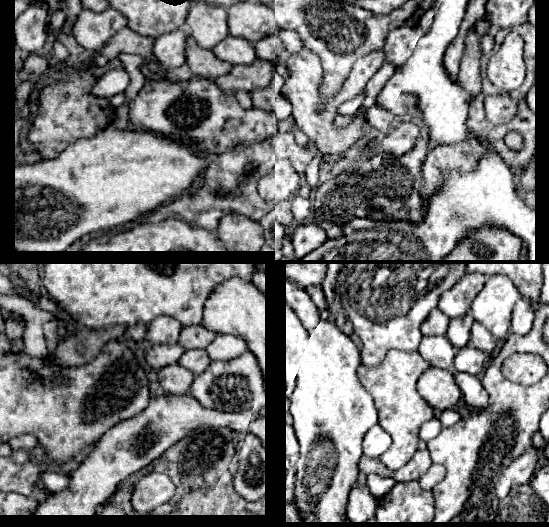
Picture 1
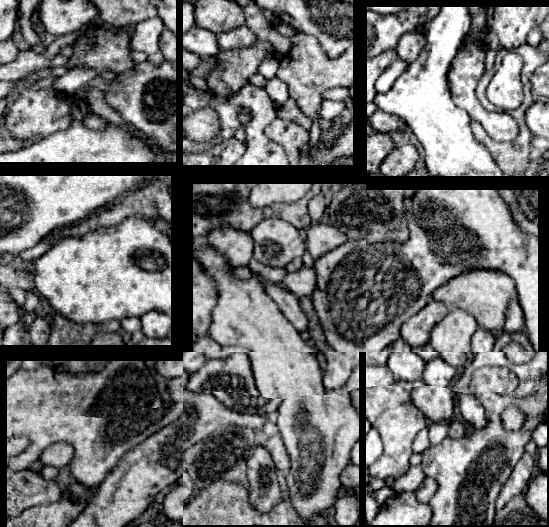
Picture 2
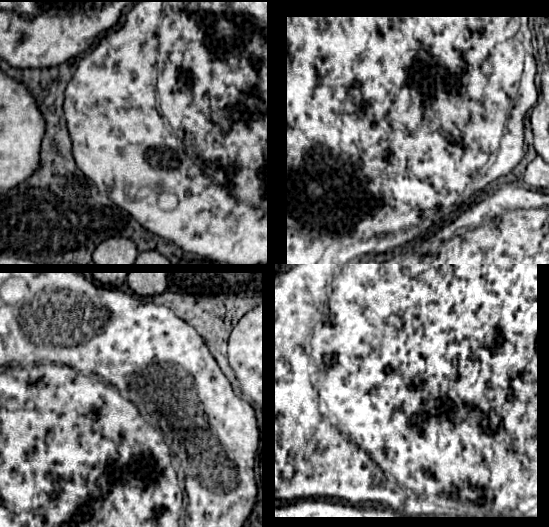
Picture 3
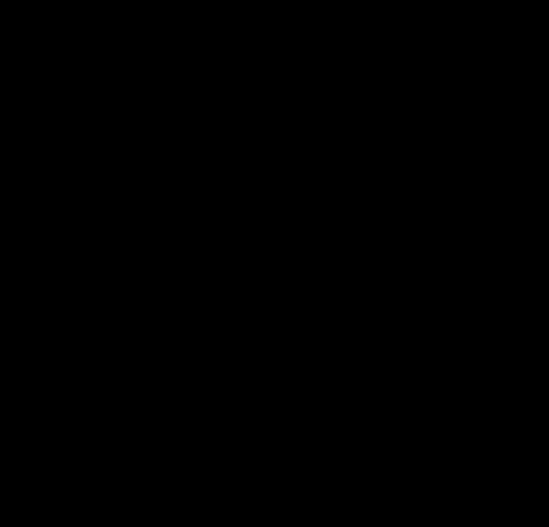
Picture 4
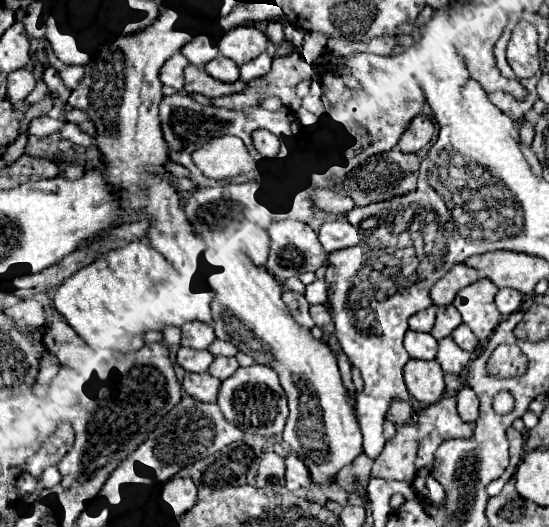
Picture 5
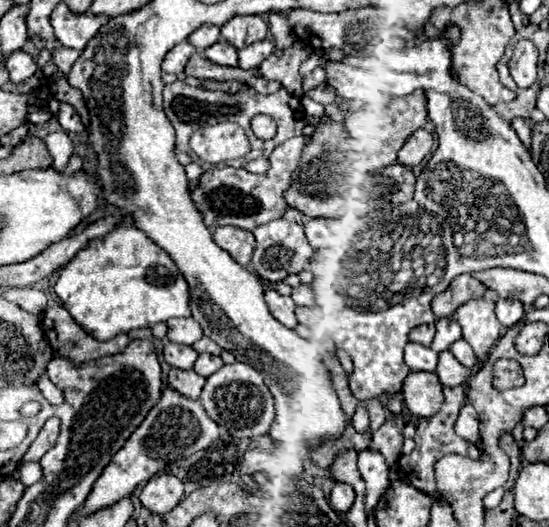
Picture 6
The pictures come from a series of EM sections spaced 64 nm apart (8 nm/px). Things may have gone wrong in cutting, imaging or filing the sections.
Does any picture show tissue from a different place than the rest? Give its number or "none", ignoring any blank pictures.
3

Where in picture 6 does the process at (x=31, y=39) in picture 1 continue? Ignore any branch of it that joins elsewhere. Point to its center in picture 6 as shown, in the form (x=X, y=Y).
(x=12, y=27)

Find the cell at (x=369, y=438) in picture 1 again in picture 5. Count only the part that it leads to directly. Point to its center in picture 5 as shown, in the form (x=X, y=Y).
(x=481, y=190)

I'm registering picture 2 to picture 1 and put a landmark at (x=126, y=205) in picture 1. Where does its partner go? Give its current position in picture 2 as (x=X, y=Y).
(x=91, y=202)

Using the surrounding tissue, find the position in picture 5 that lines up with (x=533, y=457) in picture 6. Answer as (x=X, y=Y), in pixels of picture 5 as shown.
(x=533, y=443)

